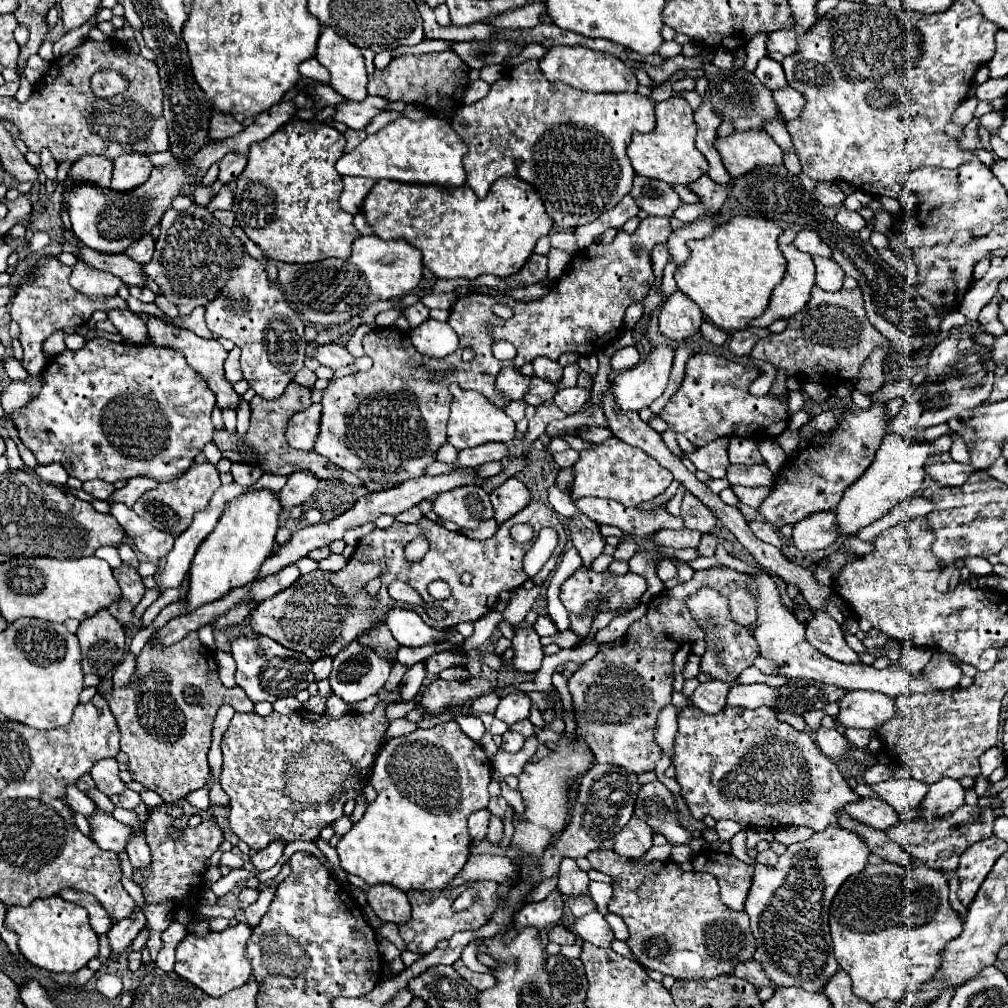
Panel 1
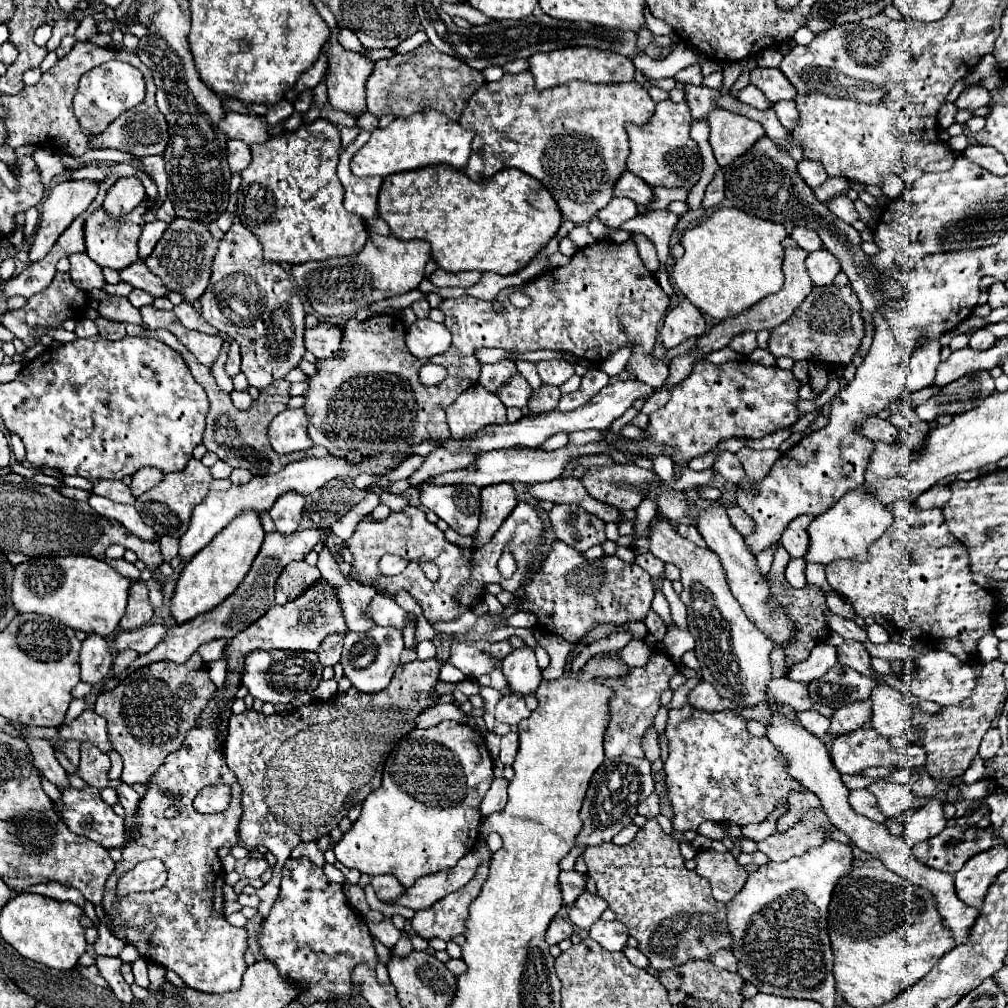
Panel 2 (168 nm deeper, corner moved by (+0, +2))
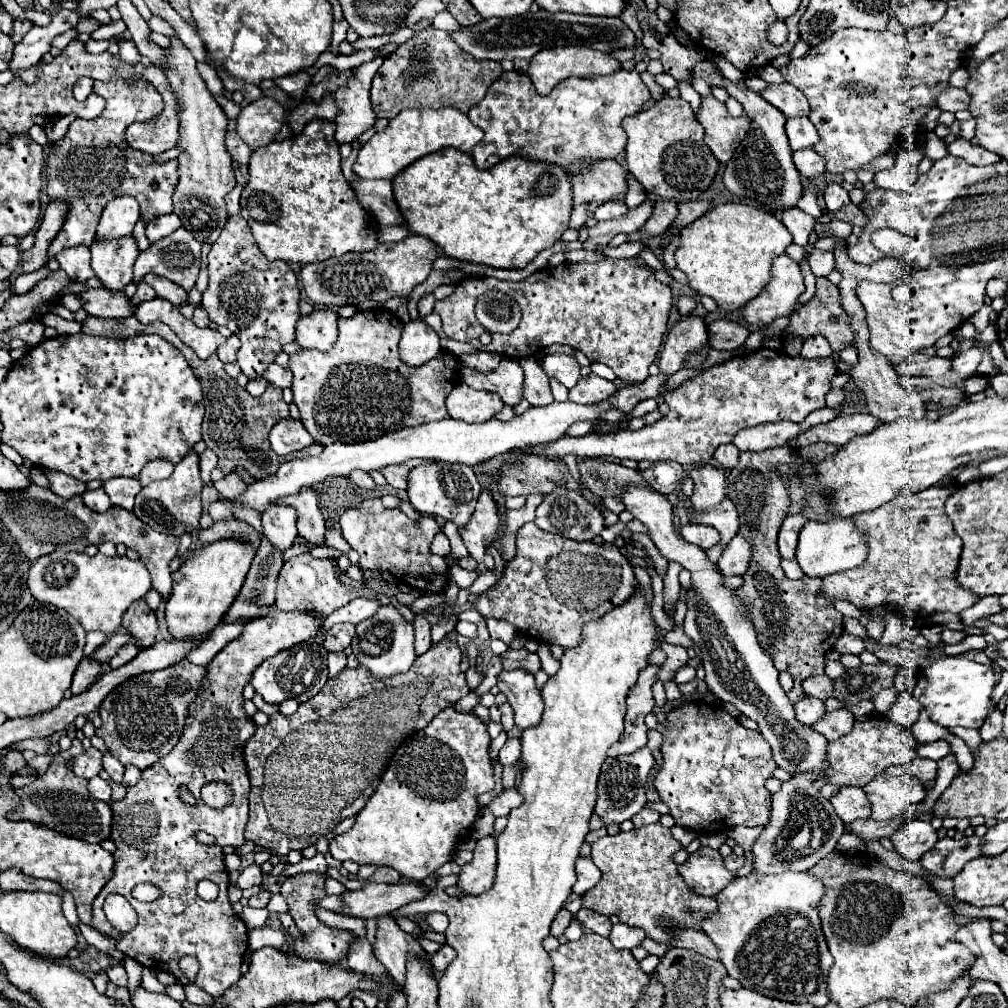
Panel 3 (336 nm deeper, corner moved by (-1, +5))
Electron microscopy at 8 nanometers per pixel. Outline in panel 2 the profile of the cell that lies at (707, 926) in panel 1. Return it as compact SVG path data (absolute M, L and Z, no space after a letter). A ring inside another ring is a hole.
M647 819L631 843L623 847L615 843L597 845L587 849L583 859L589 869L587 875L597 883L597 895L609 903L611 911L617 913L617 919L629 929L629 935L639 941L639 951L657 971L683 965L689 959L707 959L717 949L731 949L725 905L711 897L711 887L703 877L685 869L685 859L679 853L679 839L667 835L657 819Z

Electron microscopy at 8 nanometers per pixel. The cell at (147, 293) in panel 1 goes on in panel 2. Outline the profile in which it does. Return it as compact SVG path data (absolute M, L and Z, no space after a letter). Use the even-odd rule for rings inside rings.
M133 289L131 291L131 295L127 297L129 301L131 301L131 305L133 307L143 307L143 305L153 305L153 297L149 295L149 293L145 293L145 291L141 291L141 289Z

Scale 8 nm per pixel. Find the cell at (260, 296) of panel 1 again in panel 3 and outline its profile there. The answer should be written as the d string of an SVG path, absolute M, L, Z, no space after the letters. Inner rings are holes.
M240 214L228 216L220 238L208 252L208 288L200 304L210 320L230 328L240 338L238 366L250 380L266 372L282 352L282 344L296 342L296 326L300 320L298 278L288 262L270 262L264 258L248 222Z

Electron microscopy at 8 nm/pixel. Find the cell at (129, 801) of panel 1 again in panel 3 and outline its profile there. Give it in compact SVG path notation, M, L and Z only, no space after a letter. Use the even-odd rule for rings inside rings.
M100 776L92 778L88 782L88 790L90 794L96 798L96 800L104 800L104 802L110 802L110 784L106 780L102 780Z

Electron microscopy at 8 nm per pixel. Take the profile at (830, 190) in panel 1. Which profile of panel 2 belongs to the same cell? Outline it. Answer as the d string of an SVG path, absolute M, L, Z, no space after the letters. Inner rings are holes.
M801 159L801 161L797 163L797 171L799 171L799 175L803 177L803 181L805 181L811 189L823 185L825 179L827 179L827 171L823 169L823 165L819 165L819 161Z

